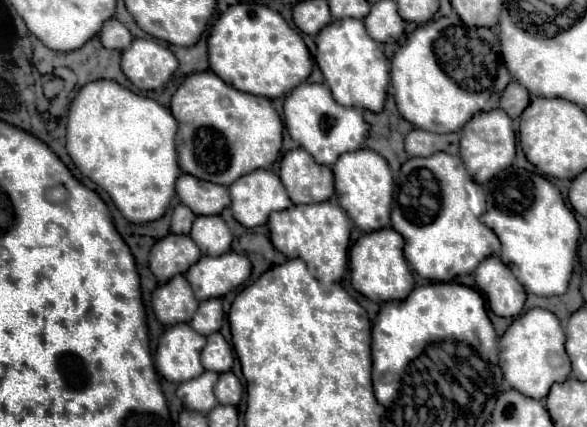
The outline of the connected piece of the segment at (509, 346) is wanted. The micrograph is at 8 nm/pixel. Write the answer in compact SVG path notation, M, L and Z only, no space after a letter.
M529 309L517 317L499 339L499 367L503 369L505 381L531 399L543 399L553 383L565 381L571 375L571 361L563 343L565 333L559 319L547 309Z

